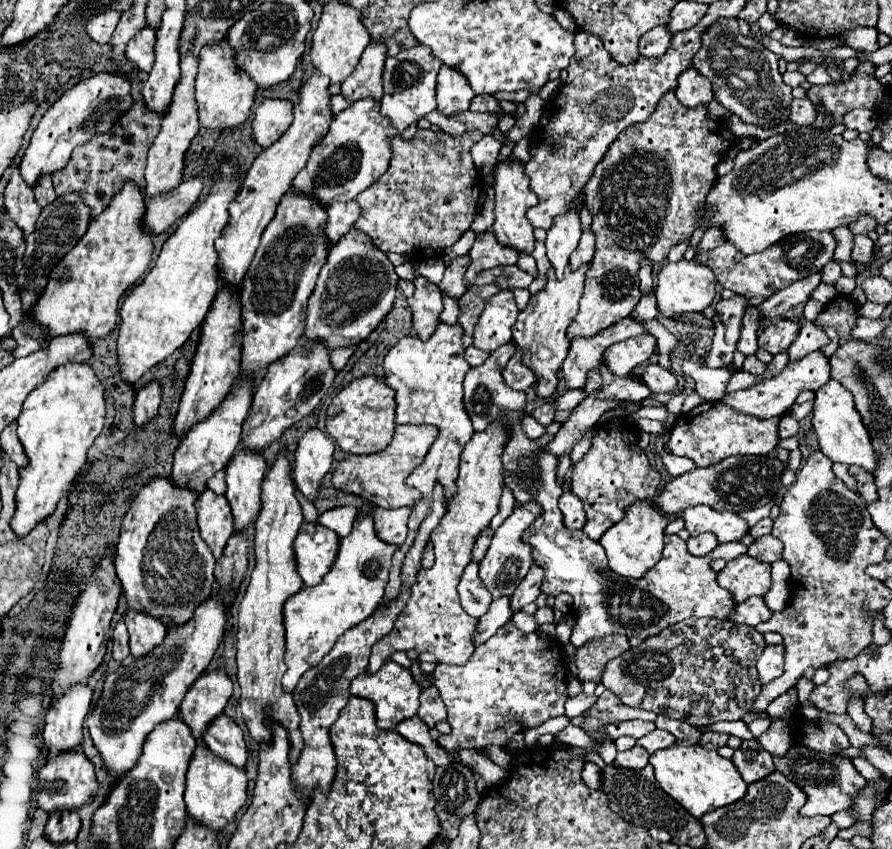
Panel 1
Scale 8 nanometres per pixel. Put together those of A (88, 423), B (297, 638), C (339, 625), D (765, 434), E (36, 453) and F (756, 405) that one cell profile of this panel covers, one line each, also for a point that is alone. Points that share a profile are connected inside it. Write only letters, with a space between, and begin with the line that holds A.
A E
B C
D
F

